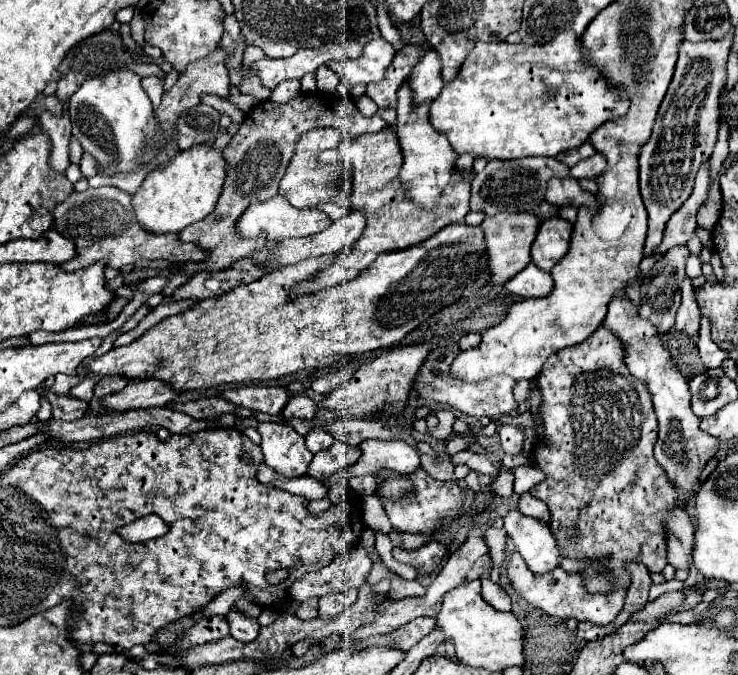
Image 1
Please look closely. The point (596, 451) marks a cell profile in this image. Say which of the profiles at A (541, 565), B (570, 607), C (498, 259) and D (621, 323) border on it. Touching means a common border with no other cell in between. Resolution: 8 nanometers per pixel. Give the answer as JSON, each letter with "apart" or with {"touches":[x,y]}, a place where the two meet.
{"A":{"touches":[555,540]},"B":{"touches":[596,593]},"C":"apart","D":{"touches":[652,404]}}

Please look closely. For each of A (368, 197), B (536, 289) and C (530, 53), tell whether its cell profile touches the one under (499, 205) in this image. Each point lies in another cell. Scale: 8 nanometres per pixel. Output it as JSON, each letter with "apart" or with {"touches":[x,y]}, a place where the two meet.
{"A":{"touches":[469,194]},"B":"apart","C":{"touches":[523,157]}}

